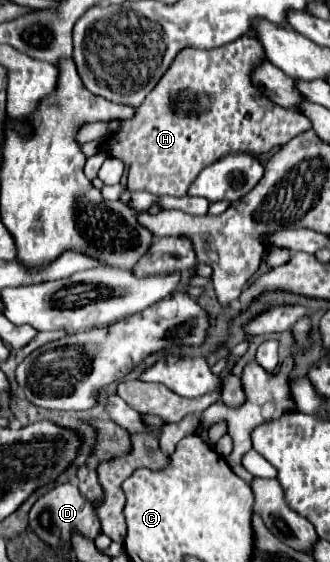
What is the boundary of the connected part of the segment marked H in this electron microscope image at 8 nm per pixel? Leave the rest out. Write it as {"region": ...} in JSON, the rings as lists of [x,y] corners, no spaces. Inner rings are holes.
{"region":[[[242,36],[230,44],[212,50],[182,48],[160,82],[150,90],[138,106],[134,118],[124,120],[120,132],[110,136],[106,150],[110,156],[120,158],[128,166],[128,190],[150,192],[154,196],[186,196],[196,176],[216,160],[236,154],[264,154],[274,146],[284,146],[294,136],[312,128],[312,122],[300,112],[280,108],[268,100],[252,82],[252,72],[266,60],[264,48],[258,38]]]}

